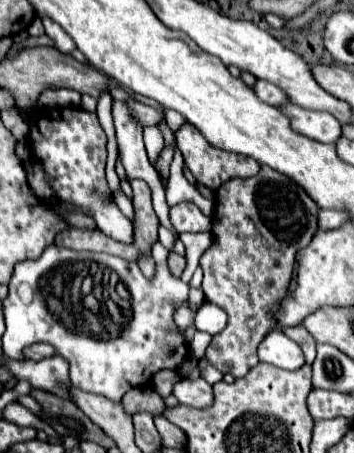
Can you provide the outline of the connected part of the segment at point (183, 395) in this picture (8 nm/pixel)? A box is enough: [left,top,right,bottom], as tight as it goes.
[173,379,213,409]

